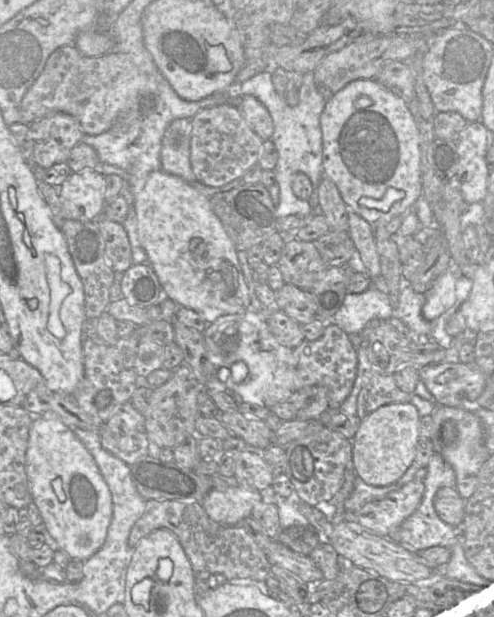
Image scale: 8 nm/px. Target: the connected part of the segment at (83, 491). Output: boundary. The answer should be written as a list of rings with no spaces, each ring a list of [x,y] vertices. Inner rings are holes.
[[[52,412],[33,418],[26,450],[26,474],[32,500],[40,512],[48,532],[56,540],[60,550],[65,552],[70,560],[85,561],[94,555],[104,544],[112,520],[112,495],[93,456],[77,438],[73,430]],[[56,478],[62,480],[62,489],[65,494],[64,502],[58,499],[52,488],[51,482]]]

